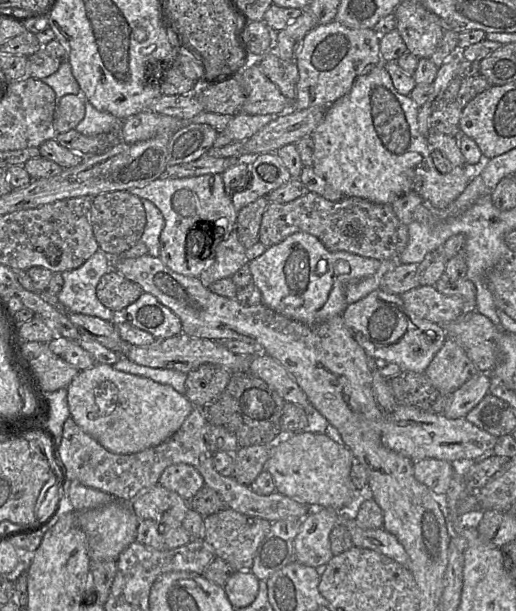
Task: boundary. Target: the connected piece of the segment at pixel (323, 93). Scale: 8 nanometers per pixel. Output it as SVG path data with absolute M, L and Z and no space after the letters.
M337 21L316 25L305 35L295 59L299 78L293 109L331 105L350 91L358 76L383 63L379 50L380 36L373 29L351 29Z

